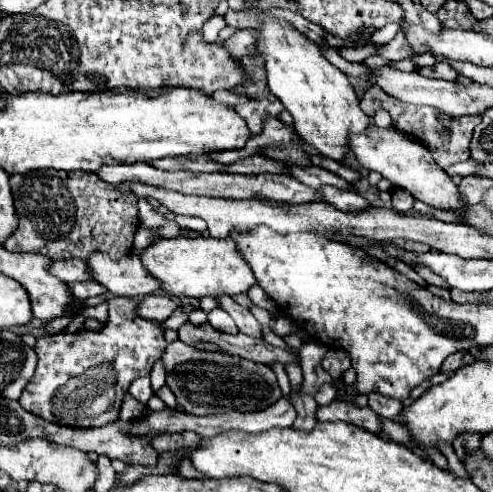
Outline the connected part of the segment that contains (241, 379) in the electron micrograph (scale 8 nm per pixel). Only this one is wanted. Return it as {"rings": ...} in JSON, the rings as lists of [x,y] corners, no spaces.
{"rings":[[[174,340],[162,352],[162,364],[166,368],[166,384],[174,392],[178,404],[194,416],[210,416],[226,410],[254,412],[264,410],[282,398],[276,374],[270,366],[250,362],[224,352],[202,352],[192,346]]]}

